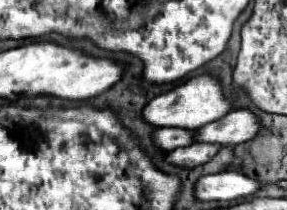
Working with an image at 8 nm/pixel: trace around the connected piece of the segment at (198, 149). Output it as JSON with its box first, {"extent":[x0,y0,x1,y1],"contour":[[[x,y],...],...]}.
{"extent":[167,142,221,168],"contour":[[[195,142],[191,146],[185,146],[185,148],[177,148],[173,150],[167,160],[175,166],[185,166],[185,168],[195,168],[199,164],[205,164],[209,162],[217,152],[221,150],[221,146],[211,146],[211,144],[205,144],[205,142]]]}

